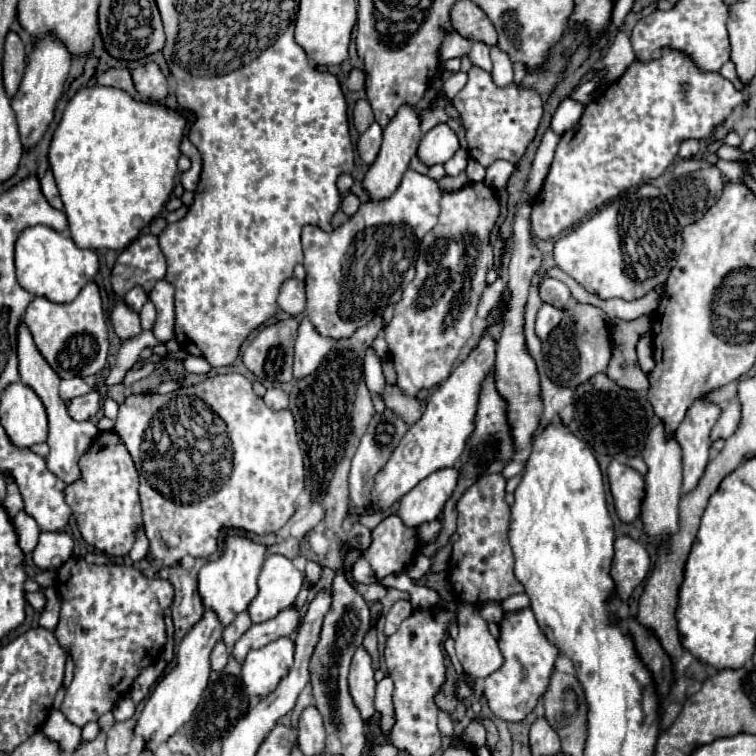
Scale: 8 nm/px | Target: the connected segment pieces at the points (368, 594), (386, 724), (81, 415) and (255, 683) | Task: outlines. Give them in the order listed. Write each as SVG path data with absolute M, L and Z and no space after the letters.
M348 577L350 579L350 583L356 587L356 591L368 601L368 603L374 603L374 601L380 601L384 595L386 595L386 587L384 585L380 585L380 583L370 583L370 585L358 585L358 583L354 583L352 581L352 577Z
M386 675L378 683L378 687L376 687L376 699L374 699L376 711L380 711L380 715L382 715L380 723L382 723L382 731L384 733L388 733L390 727L392 727L392 723L394 723L394 715L392 715L392 691L394 691L394 681L392 681L390 675Z
M96 391L76 397L68 403L68 415L76 421L88 421L98 413L98 409L100 409L100 395Z
M280 637L260 649L252 649L242 663L242 679L250 695L266 697L288 675L294 663L294 641Z

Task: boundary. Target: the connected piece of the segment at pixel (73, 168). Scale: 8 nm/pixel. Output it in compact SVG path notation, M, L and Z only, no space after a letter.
M88 87L68 101L50 143L48 163L64 203L70 237L78 247L122 251L152 223L174 189L184 127L186 119L180 113L138 103L126 91L112 87Z

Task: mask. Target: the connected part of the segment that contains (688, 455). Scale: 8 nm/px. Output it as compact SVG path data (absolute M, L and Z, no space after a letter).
M696 401L676 431L676 441L682 449L682 493L688 493L704 475L710 457L710 431L718 421L720 407L710 401Z

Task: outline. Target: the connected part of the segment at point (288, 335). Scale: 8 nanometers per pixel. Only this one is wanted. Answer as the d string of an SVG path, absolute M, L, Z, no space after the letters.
M296 317L264 327L242 355L246 369L264 383L292 381L292 351L298 327Z

